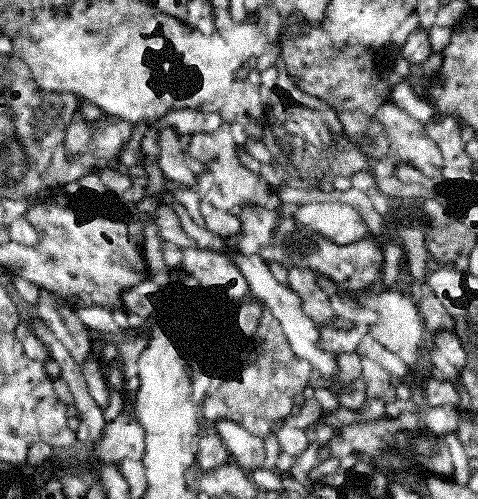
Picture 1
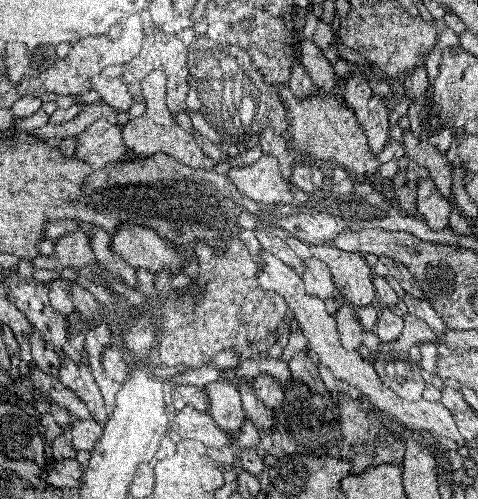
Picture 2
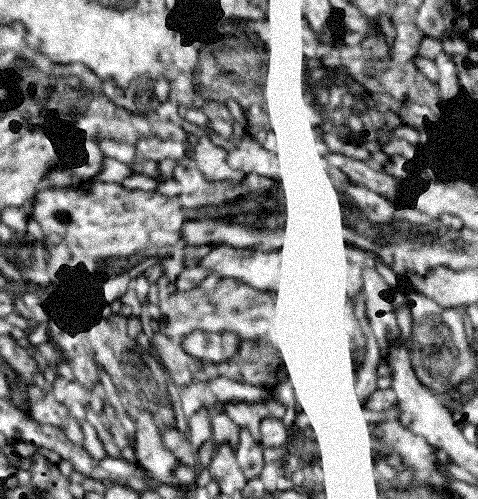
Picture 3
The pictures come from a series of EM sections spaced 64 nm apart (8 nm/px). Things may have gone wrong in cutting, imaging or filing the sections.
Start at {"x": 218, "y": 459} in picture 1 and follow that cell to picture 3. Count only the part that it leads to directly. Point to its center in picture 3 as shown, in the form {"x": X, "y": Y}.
{"x": 225, "y": 428}

